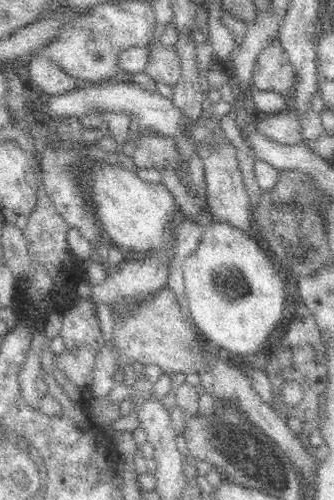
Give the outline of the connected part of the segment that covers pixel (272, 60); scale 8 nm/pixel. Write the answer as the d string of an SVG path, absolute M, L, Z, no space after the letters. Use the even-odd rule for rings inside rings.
M278 39L267 44L259 56L252 85L254 90L281 92L291 98L295 88L295 73Z

